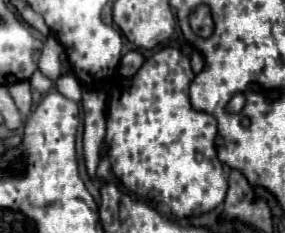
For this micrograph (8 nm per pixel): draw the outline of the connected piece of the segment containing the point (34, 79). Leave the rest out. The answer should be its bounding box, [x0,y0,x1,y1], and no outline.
[28,71,50,93]

